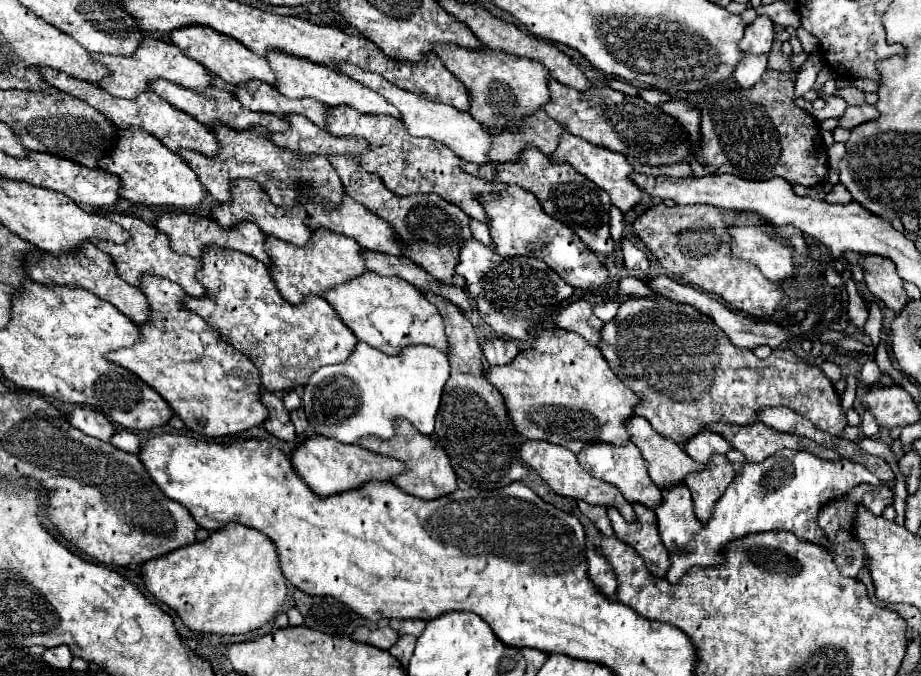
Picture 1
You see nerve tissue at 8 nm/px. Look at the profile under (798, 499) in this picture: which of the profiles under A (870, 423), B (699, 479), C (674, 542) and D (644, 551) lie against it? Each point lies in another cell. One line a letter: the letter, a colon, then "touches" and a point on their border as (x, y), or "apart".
A: apart
B: touches (719, 499)
C: touches (690, 542)
D: touches (669, 565)

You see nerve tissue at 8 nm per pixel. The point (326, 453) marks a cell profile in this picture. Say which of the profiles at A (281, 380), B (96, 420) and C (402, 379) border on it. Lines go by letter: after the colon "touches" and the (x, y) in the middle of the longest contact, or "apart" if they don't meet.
A: apart
B: apart
C: touches (334, 439)

